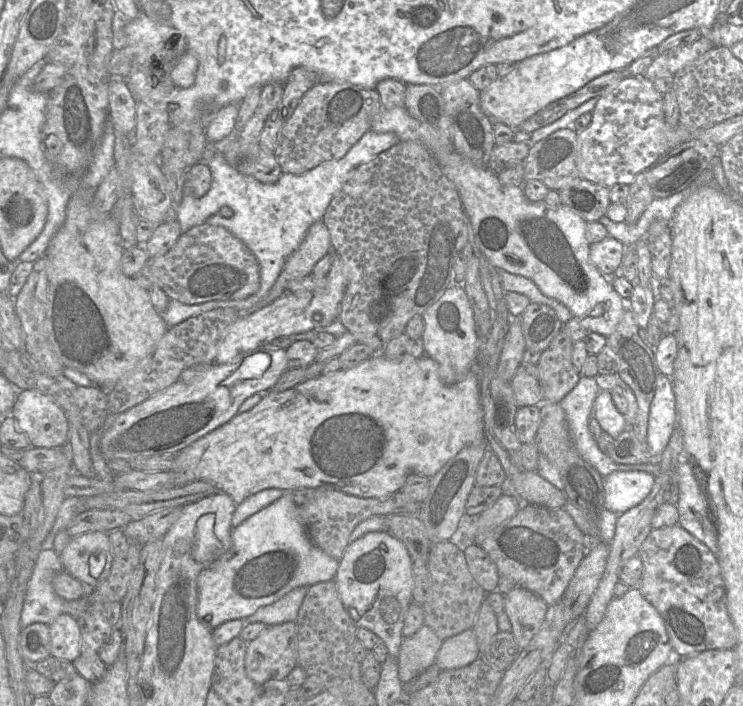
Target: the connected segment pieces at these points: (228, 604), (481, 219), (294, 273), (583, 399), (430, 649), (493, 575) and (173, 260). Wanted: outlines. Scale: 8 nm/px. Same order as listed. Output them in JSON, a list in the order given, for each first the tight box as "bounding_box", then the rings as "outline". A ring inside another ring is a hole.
[{"bounding_box":[197,494,338,630],"outline":[[[286,494],[232,529],[228,552],[201,571],[197,616],[210,630],[227,621],[245,619],[297,587],[333,581],[338,564],[310,541],[299,507]]]},{"bounding_box":[370,107,629,337],"outline":[[[404,107],[382,108],[373,118],[370,130],[378,133],[392,132],[400,141],[417,141],[424,144],[437,160],[443,174],[455,185],[461,198],[481,252],[498,270],[521,275],[532,280],[540,291],[564,304],[577,317],[588,332],[609,337],[616,329],[629,299],[623,299],[604,275],[590,261],[590,242],[587,239],[586,222],[570,207],[560,204],[549,206],[531,202],[522,187],[506,186],[488,166],[477,166],[458,153],[451,143],[441,142],[437,134],[413,118]]]},{"bounding_box":[240,220,332,317],"outline":[[[322,220],[315,222],[306,233],[306,236],[300,246],[294,251],[294,253],[288,258],[280,275],[278,276],[276,282],[269,290],[269,292],[260,300],[255,306],[246,310],[240,311],[240,317],[247,316],[259,309],[262,309],[275,301],[276,299],[280,298],[282,295],[286,293],[291,293],[286,291],[285,288],[287,284],[295,279],[302,278],[307,276],[308,274],[312,273],[313,267],[315,264],[324,256],[326,256],[330,250],[332,249],[331,245],[331,238],[330,233]]]},{"bounding_box":[561,376,634,477],"outline":[[[581,376],[577,385],[561,400],[571,438],[579,455],[602,477],[615,471],[634,471],[634,464],[618,464],[605,455],[589,431],[589,420],[600,389],[592,377]]]},{"bounding_box":[397,625,443,683],"outline":[[[426,625],[412,636],[403,638],[397,657],[401,683],[409,683],[435,663],[442,642],[443,640]]]},{"bounding_box":[464,544,500,593],"outline":[[[472,544],[464,548],[464,554],[468,569],[476,582],[487,593],[495,591],[500,574],[488,553],[481,546]]]},{"bounding_box":[134,223,260,305],"outline":[[[207,223],[192,227],[182,233],[176,244],[165,254],[150,257],[134,278],[145,289],[159,287],[170,299],[191,305],[216,300],[246,299],[254,295],[260,287],[259,264],[250,249],[224,227]]]}]

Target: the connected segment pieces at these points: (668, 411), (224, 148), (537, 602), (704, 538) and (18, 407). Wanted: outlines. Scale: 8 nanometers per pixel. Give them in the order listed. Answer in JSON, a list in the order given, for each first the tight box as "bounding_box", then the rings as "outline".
[{"bounding_box":[647,375,678,457],"outline":[[[660,375],[648,423],[647,443],[652,457],[660,457],[677,425],[678,413],[672,378]]]},{"bounding_box":[202,133,282,183],"outline":[[[232,133],[212,145],[208,143],[202,163],[208,165],[215,154],[222,154],[227,163],[239,173],[265,183],[276,183],[282,170],[274,154],[266,153],[259,142],[244,142],[240,133]]]},{"bounding_box":[504,587,549,650],"outline":[[[522,587],[512,589],[504,596],[504,600],[504,613],[509,617],[511,632],[522,650],[539,631],[549,605],[541,597]]]},{"bounding_box":[672,460,718,555],"outline":[[[681,460],[672,478],[679,485],[679,500],[676,505],[679,513],[678,524],[716,555],[718,551],[717,531],[710,516],[707,499],[690,462]]]},{"bounding_box":[11,390,67,448],"outline":[[[18,390],[11,416],[32,447],[67,448],[66,414],[49,396],[34,390]]]}]

